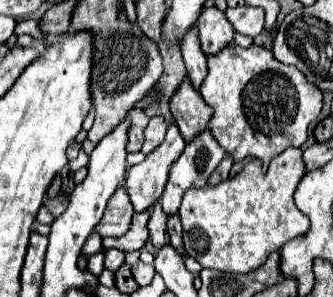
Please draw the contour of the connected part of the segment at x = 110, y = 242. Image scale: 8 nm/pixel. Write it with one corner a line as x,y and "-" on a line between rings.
144,211
144,213
134,213
130,231
128,231
124,237
118,237
118,239
114,239
114,237
103,239
103,249
120,249
120,251
124,251
124,253
142,249
144,243
148,241
148,219
150,219
148,211

